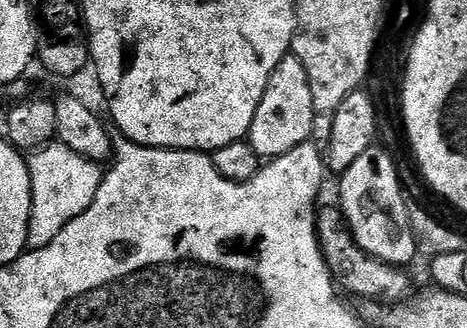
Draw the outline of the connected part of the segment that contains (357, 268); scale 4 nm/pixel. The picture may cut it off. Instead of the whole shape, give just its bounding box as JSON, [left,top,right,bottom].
[316,210,409,305]

